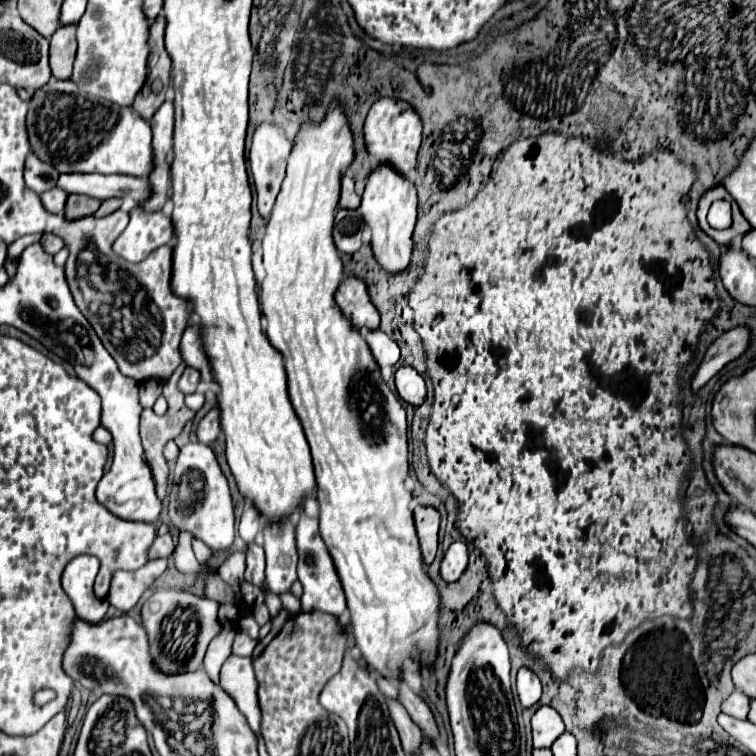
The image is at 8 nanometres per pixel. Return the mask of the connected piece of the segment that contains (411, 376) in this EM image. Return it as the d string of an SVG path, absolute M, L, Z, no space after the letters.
M399 367L395 373L395 389L399 397L409 405L421 405L427 395L423 377L413 367Z

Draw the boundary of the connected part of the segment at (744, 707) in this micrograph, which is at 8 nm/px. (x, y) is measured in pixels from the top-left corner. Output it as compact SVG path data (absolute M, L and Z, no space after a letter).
M733 691L723 703L721 703L721 711L735 717L735 719L745 719L747 711L749 711L749 699L745 693L741 691Z

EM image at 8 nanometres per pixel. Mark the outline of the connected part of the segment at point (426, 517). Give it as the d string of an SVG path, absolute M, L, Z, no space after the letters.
M415 507L413 511L415 517L415 529L419 535L419 543L421 543L421 553L423 553L423 563L431 565L431 561L435 559L437 553L437 531L439 531L439 513L433 507Z

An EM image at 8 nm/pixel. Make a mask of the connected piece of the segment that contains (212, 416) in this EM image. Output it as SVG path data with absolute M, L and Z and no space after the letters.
M213 407L199 423L197 423L197 429L195 429L195 435L201 443L209 445L211 441L217 439L217 435L221 433L219 429L219 419L217 419L217 407Z

